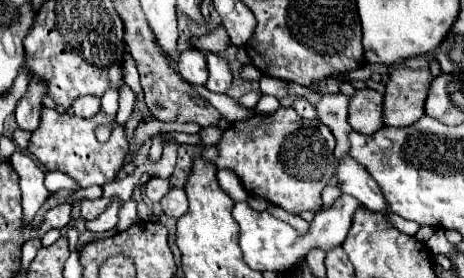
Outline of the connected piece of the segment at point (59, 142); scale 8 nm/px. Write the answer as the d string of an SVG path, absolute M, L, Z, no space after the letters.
M43 108L41 110L41 124L31 136L29 152L47 170L59 170L59 172L71 176L73 180L77 180L77 184L81 188L87 188L91 184L103 186L103 184L115 180L119 168L123 166L123 158L127 154L129 144L127 144L123 126L117 126L117 124L113 124L111 138L101 144L95 136L95 128L99 124L113 124L113 120L107 118L103 112L93 116L93 118L83 120L83 118L77 118L77 116L71 116L71 114L59 114L57 110Z

